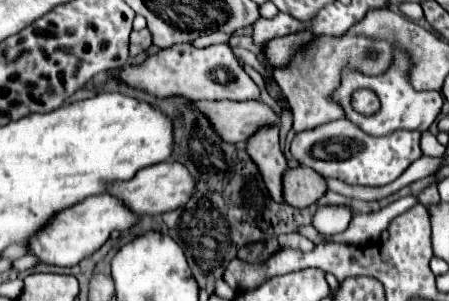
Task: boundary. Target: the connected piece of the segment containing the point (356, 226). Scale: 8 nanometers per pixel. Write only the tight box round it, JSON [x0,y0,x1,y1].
[331,196,419,246]

